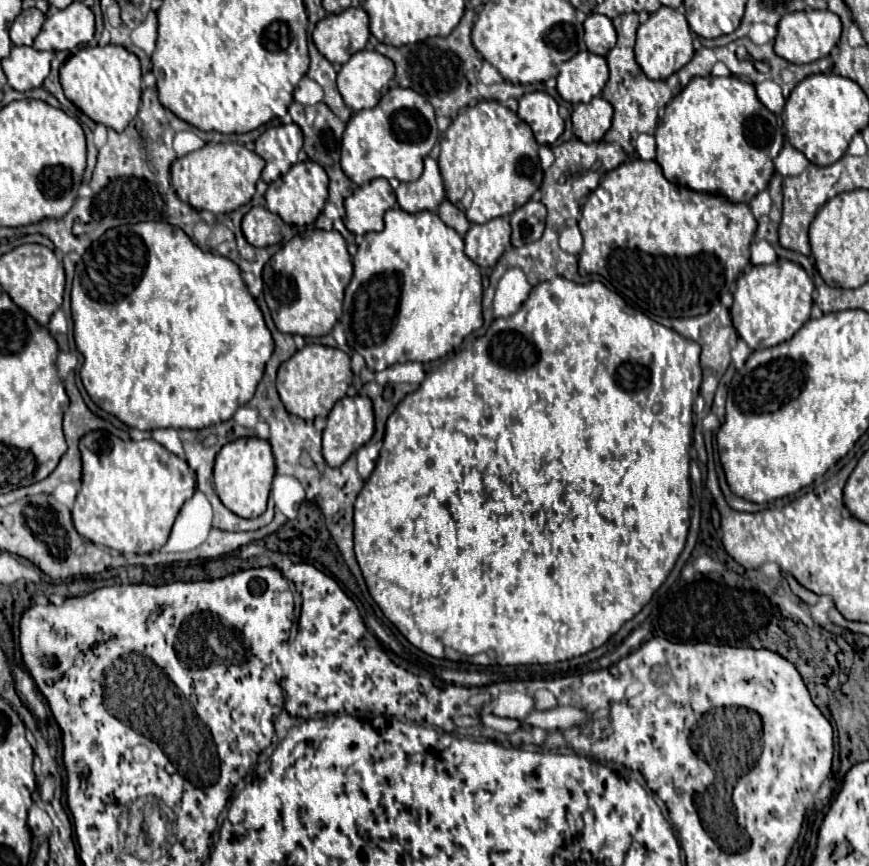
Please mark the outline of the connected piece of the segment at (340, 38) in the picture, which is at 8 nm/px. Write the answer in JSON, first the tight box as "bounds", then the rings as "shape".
{"bounds":[313,7,371,63],"shape":[[[349,7],[339,15],[327,15],[325,19],[321,19],[313,31],[313,43],[319,49],[319,53],[323,57],[327,57],[331,63],[347,63],[351,55],[359,53],[365,49],[367,41],[371,37],[369,31],[369,17],[361,7]]]}

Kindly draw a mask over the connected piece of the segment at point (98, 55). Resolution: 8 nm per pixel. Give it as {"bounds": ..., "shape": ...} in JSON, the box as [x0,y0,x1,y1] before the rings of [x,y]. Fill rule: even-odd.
{"bounds":[61,45,141,131],"shape":[[[123,45],[83,47],[63,63],[61,87],[65,97],[95,123],[123,131],[137,115],[141,101],[141,65]]]}

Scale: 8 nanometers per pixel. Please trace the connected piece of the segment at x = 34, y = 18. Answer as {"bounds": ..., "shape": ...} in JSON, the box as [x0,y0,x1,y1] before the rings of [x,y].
{"bounds":[9,9,45,45],"shape":[[[39,9],[21,11],[9,29],[11,41],[15,45],[33,45],[33,39],[41,31],[43,21],[45,21],[45,15]]]}

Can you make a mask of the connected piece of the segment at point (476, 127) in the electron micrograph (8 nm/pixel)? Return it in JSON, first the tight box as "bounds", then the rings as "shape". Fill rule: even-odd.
{"bounds":[439,101,541,223],"shape":[[[479,101],[475,107],[465,107],[439,143],[439,167],[447,199],[464,211],[471,223],[487,223],[495,217],[511,215],[541,187],[539,143],[529,125],[499,101]]]}

